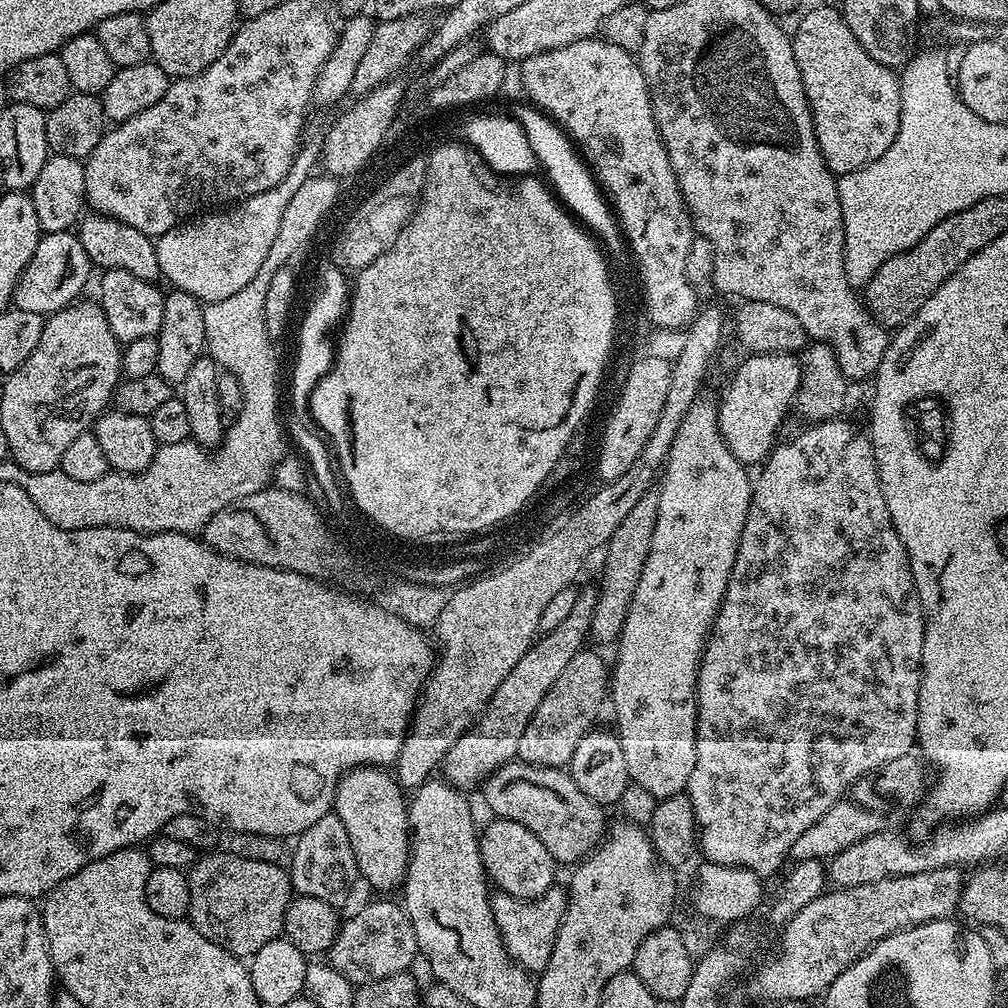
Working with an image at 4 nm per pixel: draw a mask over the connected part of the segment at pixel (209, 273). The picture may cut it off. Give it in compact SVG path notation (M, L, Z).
M315 116L307 121L306 135L299 145L296 160L278 186L231 206L197 214L159 236L155 245L160 275L172 283L173 289L194 294L194 298L203 305L213 304L222 302L222 298L230 298L230 294L242 290L242 286L246 286L246 282L258 274L278 234L286 202L294 198L302 182L310 179L321 163L330 120L329 117Z

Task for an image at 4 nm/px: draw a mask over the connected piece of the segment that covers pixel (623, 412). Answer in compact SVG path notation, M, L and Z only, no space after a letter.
M633 359L624 376L624 385L620 388L620 397L616 400L616 409L604 428L604 441L600 444L600 476L607 482L626 474L634 461L644 454L646 438L650 438L658 418L662 415L662 406L666 406L666 393L670 391L672 365L661 359Z

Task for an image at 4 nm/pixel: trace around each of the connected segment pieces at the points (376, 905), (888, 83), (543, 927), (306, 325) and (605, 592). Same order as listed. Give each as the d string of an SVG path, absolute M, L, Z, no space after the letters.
M376 898L373 904L360 908L340 926L340 933L326 953L332 968L354 986L369 984L390 974L409 971L418 960L414 926L399 903L392 898Z
M839 7L812 8L800 20L796 32L791 33L794 58L798 62L798 74L802 74L802 86L812 111L814 134L826 166L837 177L858 172L874 158L882 158L890 150L890 142L896 140L902 115L902 85L893 69L882 66L866 54L857 38L851 33Z
M553 886L548 893L539 900L515 900L502 891L492 896L492 914L494 922L500 931L500 938L509 958L519 964L529 974L543 972L546 962L552 953L552 944L560 929L564 911L568 905L565 889Z
M325 262L319 266L314 276L310 298L298 328L298 348L290 382L292 396L292 407L290 408L292 413L301 419L301 423L312 431L317 431L318 425L312 416L311 397L318 382L322 377L327 376L332 368L336 349L334 328L339 327L350 304L350 282L349 280L347 282L346 279L348 279L347 273L331 262Z
M649 490L638 498L638 502L630 509L630 514L614 530L606 545L608 553L604 556L604 577L598 583L594 618L592 619L591 639L600 644L611 645L619 641L620 631L626 622L626 614L630 610L630 602L634 598L634 590L638 586L638 578L642 578L642 566L646 566L646 558L650 554L650 542L654 538L654 526L658 522L659 491Z

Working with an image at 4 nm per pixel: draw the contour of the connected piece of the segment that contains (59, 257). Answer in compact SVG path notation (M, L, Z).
M75 231L41 235L38 250L34 250L34 258L30 258L26 270L22 270L18 278L18 286L12 295L12 304L47 318L53 312L68 307L79 297L76 295L87 286L88 275L91 272L94 272L93 262L86 250L82 250L82 242Z

